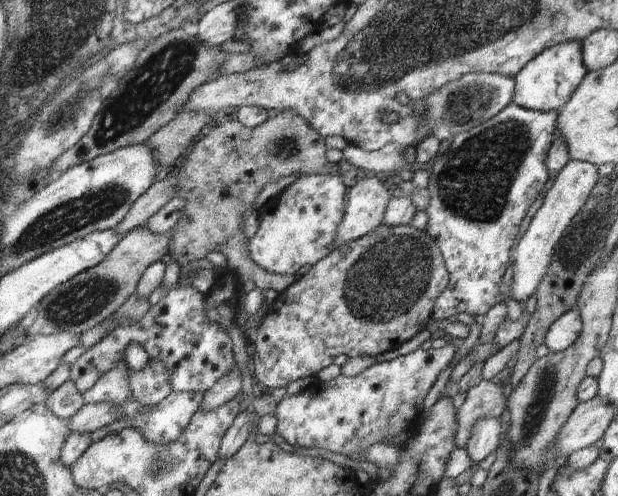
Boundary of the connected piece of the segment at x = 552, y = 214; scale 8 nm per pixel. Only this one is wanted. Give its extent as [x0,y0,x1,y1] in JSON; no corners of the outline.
[510,159,598,303]

